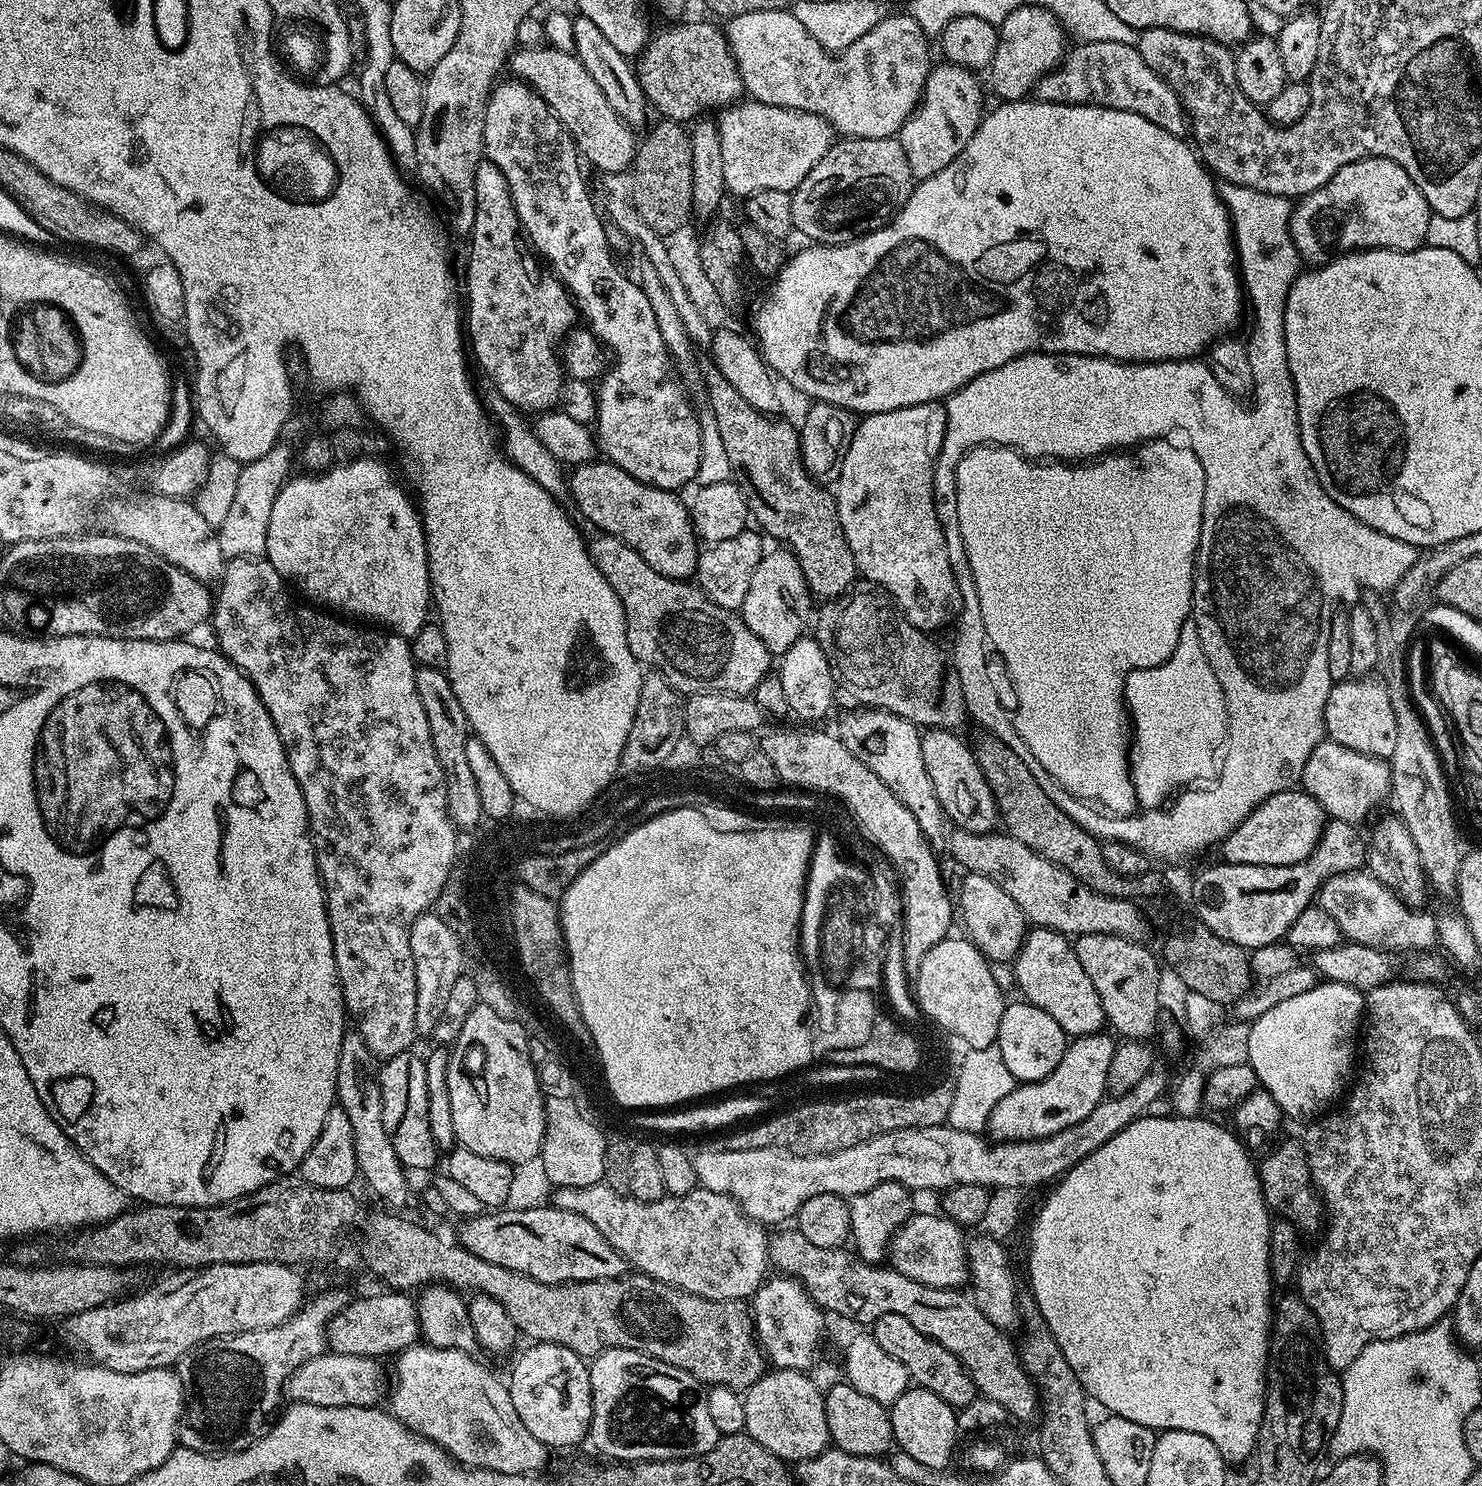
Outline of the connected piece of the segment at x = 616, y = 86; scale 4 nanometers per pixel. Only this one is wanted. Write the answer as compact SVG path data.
M577 15L572 22L572 46L582 66L590 70L590 78L594 78L594 82L598 82L598 86L602 89L602 94L606 94L610 110L614 110L614 114L618 114L618 118L622 118L622 122L626 122L633 130L640 130L644 123L647 125L650 103L639 84L637 69L628 65L631 64L629 57L614 50L614 45L602 35L602 30L598 30L598 26L590 22L590 18L581 15Z

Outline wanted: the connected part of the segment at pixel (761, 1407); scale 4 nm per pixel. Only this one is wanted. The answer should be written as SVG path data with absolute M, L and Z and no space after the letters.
M776 1368L765 1371L758 1382L754 1382L743 1393L746 1422L744 1431L754 1437L770 1454L785 1462L809 1460L829 1447L828 1427L826 1426L826 1406L824 1392L810 1378L807 1371L796 1371L788 1368Z

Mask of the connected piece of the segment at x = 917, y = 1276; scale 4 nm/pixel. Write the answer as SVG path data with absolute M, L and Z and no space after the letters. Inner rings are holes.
M942 1214L913 1216L896 1231L890 1245L890 1264L896 1271L935 1288L963 1289L969 1283L968 1243L965 1229Z

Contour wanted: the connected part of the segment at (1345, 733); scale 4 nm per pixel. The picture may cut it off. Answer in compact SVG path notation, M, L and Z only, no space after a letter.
M1349 678L1333 683L1330 694L1326 698L1326 710L1324 711L1324 731L1327 739L1338 742L1350 750L1358 750L1358 754L1389 758L1394 753L1394 745L1397 744L1397 723L1394 718L1393 707L1387 693L1387 686L1379 679L1373 678Z

